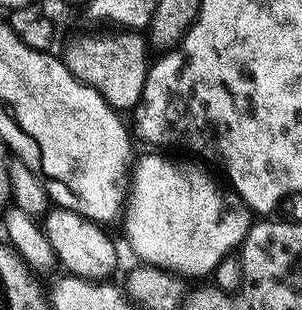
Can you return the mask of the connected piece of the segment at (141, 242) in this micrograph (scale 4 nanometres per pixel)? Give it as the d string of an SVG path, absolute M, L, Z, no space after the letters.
M167 155L144 156L136 165L131 165L132 181L126 184L126 203L122 208L124 236L137 256L137 261L181 277L211 277L225 255L239 249L244 243L249 228L254 223L254 213L235 192L228 190L223 196L220 188L200 168L192 164L179 164L167 160Z

